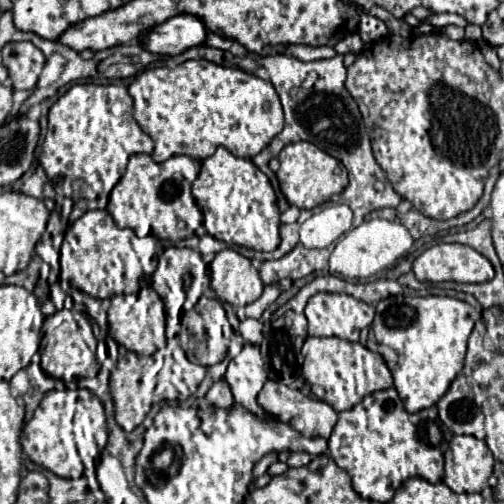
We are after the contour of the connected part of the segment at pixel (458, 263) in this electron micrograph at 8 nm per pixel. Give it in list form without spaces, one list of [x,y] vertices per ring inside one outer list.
[[[436,244],[420,254],[412,266],[420,282],[468,282],[480,284],[494,278],[488,258],[464,244]]]

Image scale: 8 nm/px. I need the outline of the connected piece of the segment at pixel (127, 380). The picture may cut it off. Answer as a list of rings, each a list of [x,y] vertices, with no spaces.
[[[130,352],[112,370],[112,374],[110,374],[110,396],[114,402],[116,422],[124,432],[132,432],[138,424],[142,424],[142,420],[150,412],[152,394],[154,394],[154,386],[156,386],[156,374],[160,372],[160,368],[162,368],[160,358],[154,358],[154,356],[152,358],[140,358],[140,356],[134,356]]]

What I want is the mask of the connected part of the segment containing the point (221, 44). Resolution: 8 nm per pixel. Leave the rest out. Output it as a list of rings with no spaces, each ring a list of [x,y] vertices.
[[[210,34],[208,40],[206,40],[208,46],[214,46],[214,48],[220,48],[220,50],[230,50],[230,46],[234,44],[234,40],[228,40],[224,36],[218,36],[218,34]]]

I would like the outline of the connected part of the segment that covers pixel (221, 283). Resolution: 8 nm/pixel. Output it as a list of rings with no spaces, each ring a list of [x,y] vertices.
[[[222,250],[216,254],[216,258],[210,262],[210,286],[215,292],[216,298],[232,306],[246,306],[262,294],[262,280],[258,276],[258,270],[252,266],[248,258],[238,254],[236,250]]]

